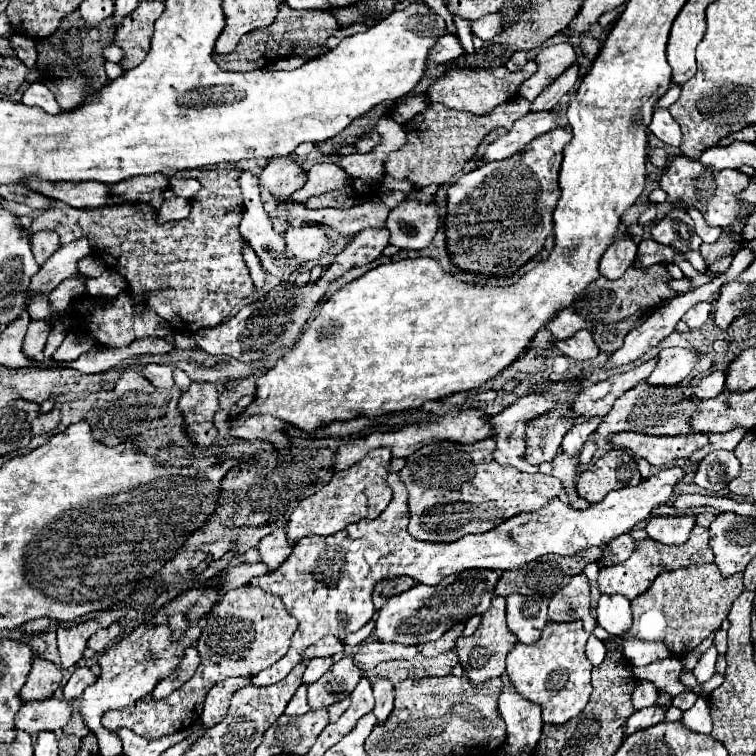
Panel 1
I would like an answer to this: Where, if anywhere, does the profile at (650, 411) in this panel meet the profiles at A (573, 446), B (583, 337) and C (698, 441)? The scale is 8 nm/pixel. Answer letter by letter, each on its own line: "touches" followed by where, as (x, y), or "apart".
A: touches (598, 424)
B: apart
C: touches (650, 434)

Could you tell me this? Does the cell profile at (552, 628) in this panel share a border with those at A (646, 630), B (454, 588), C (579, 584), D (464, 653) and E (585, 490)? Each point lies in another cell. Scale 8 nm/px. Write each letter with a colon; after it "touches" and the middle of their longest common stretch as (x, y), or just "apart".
A: apart
B: apart
C: touches (567, 621)
D: touches (506, 657)
E: apart

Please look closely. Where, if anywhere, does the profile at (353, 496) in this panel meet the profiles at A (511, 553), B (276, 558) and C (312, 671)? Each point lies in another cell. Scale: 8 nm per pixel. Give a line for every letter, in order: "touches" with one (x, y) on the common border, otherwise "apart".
A: touches (359, 519)
B: touches (288, 536)
C: apart

